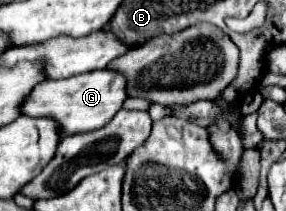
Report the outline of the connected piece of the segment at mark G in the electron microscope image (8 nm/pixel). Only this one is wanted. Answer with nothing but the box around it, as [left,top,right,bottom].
[23,70,127,134]

